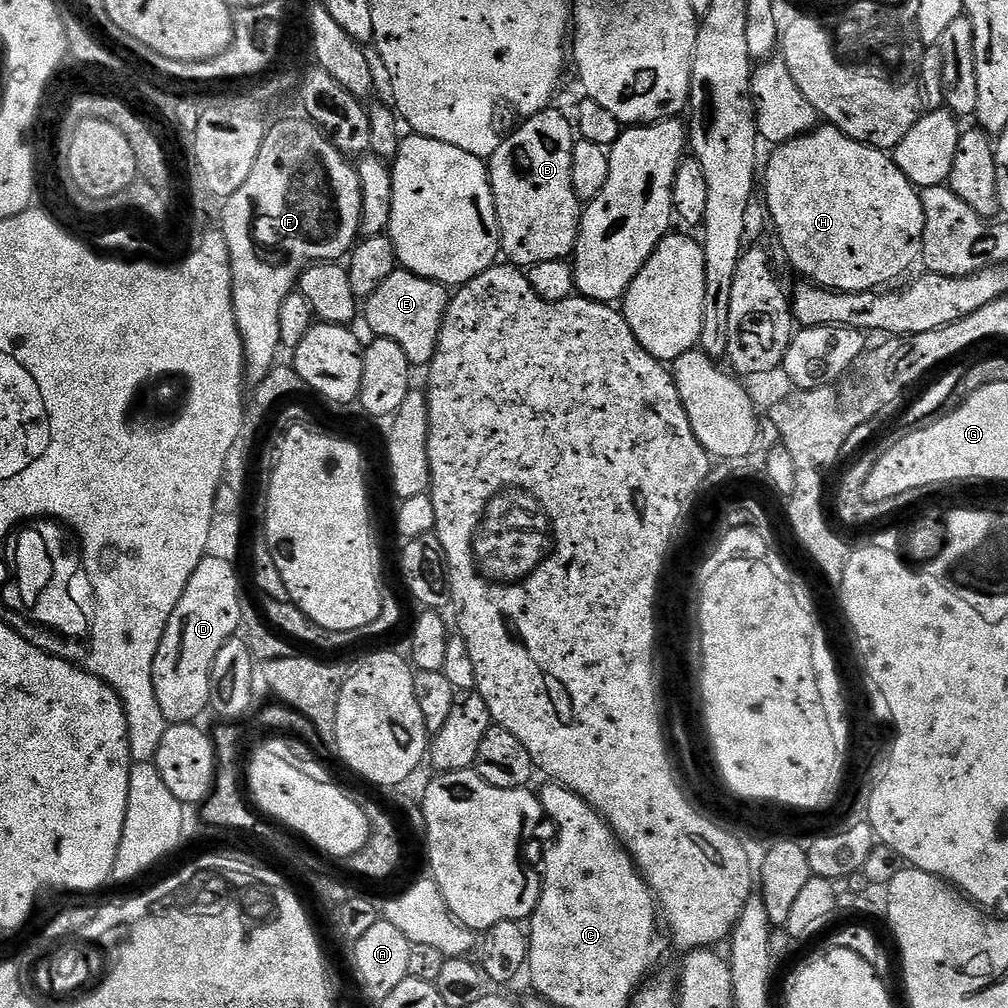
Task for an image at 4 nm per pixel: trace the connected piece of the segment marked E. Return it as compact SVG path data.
M397 270L382 282L380 289L366 302L368 324L376 331L377 337L398 342L413 366L431 365L444 326L444 313L448 310L450 292L443 284L423 280L413 272Z

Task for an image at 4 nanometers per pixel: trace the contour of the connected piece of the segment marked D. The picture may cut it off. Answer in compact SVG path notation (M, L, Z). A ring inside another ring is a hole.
M209 554L205 555L202 562L198 562L194 574L190 574L190 582L186 582L186 590L182 590L182 598L178 598L178 606L174 606L174 614L170 614L170 622L162 634L158 654L154 654L154 694L162 714L173 724L199 721L199 716L209 711L210 674L214 658L218 658L218 650L222 650L222 646L226 646L226 642L241 631L246 620L244 608L240 605L240 580L236 577L236 568L232 563L231 559Z

